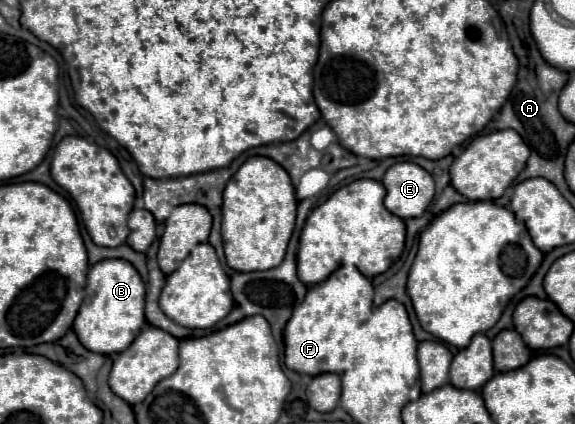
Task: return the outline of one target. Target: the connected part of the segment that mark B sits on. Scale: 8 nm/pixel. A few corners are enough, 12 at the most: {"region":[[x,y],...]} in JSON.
{"region":[[127,260],[89,268],[73,322],[105,356],[145,324],[145,284]]}

